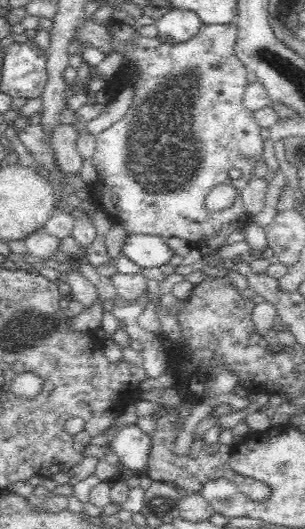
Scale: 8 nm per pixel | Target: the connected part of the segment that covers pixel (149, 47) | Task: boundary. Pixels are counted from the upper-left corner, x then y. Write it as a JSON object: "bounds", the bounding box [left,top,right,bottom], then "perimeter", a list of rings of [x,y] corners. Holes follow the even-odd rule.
{"bounds":[87,20,264,270],"perimeter":[[[108,20],[108,22],[107,22],[107,23],[106,23],[106,25],[107,25],[107,26],[108,26],[108,27],[109,27],[109,29],[110,29],[110,30],[111,30],[111,35],[112,35],[112,45],[114,45],[114,49],[116,49],[116,51],[118,51],[118,53],[120,53],[120,54],[122,54],[122,56],[124,56],[124,57],[125,57],[125,58],[128,58],[128,60],[129,60],[129,61],[130,61],[130,64],[128,64],[128,65],[127,65],[127,66],[126,66],[126,67],[124,67],[124,68],[123,68],[123,69],[121,69],[121,73],[120,73],[120,74],[119,74],[119,76],[118,76],[118,77],[117,77],[117,78],[116,78],[116,80],[114,80],[114,82],[112,82],[112,86],[111,86],[111,87],[110,87],[110,88],[109,88],[109,90],[110,90],[110,92],[111,92],[111,93],[112,93],[112,94],[113,94],[113,93],[118,93],[118,92],[119,92],[119,91],[120,91],[120,90],[122,90],[122,88],[123,88],[123,89],[125,89],[125,88],[126,88],[126,87],[132,87],[132,86],[133,86],[133,85],[134,85],[134,84],[135,84],[135,82],[134,82],[134,79],[135,79],[135,78],[139,78],[139,79],[140,79],[140,82],[138,82],[138,84],[136,84],[136,96],[134,96],[134,101],[133,101],[133,102],[132,102],[132,106],[130,106],[130,110],[128,110],[128,113],[127,113],[127,114],[126,114],[126,116],[124,116],[124,118],[122,118],[122,120],[120,120],[120,122],[116,122],[116,124],[112,124],[112,126],[110,126],[110,128],[108,128],[108,129],[107,129],[107,130],[104,130],[104,132],[100,132],[100,134],[98,134],[98,135],[97,135],[97,136],[96,136],[96,138],[95,138],[95,150],[94,150],[94,154],[92,154],[92,156],[91,156],[91,159],[92,159],[92,160],[93,160],[93,165],[94,165],[94,169],[96,169],[96,180],[94,180],[94,182],[92,182],[92,183],[91,183],[91,184],[89,184],[89,185],[88,185],[88,187],[89,187],[89,189],[90,189],[90,192],[89,192],[89,194],[88,194],[88,196],[87,196],[87,198],[88,198],[88,199],[89,199],[89,200],[90,200],[90,202],[91,202],[91,203],[92,203],[92,205],[94,205],[94,206],[95,206],[95,207],[96,207],[96,210],[104,210],[104,211],[105,211],[105,212],[106,212],[106,213],[107,213],[107,214],[108,214],[108,215],[110,215],[110,216],[111,216],[111,217],[112,217],[112,218],[113,218],[113,220],[114,220],[114,224],[117,224],[117,225],[121,225],[121,226],[122,226],[122,228],[123,228],[123,229],[124,229],[124,234],[125,234],[125,238],[124,238],[124,244],[125,244],[125,240],[126,240],[126,239],[127,239],[127,238],[128,238],[128,237],[131,237],[131,236],[134,236],[134,235],[148,235],[148,236],[160,236],[160,237],[162,237],[162,238],[163,238],[163,239],[166,239],[166,238],[170,238],[170,237],[172,237],[172,236],[176,236],[176,238],[182,238],[182,240],[186,240],[186,242],[189,242],[189,243],[191,243],[191,244],[192,244],[192,246],[193,246],[193,247],[196,247],[196,248],[197,248],[197,249],[198,249],[198,250],[199,250],[199,251],[200,251],[200,252],[201,252],[201,255],[202,255],[202,257],[201,257],[201,259],[202,259],[202,260],[204,260],[204,262],[212,262],[212,263],[213,263],[213,264],[219,264],[219,266],[224,266],[224,268],[228,268],[228,269],[229,269],[229,270],[232,270],[232,261],[233,261],[233,259],[225,259],[225,260],[219,260],[219,259],[218,259],[218,258],[216,258],[216,254],[218,254],[218,250],[220,250],[220,248],[222,248],[222,246],[224,246],[224,245],[225,245],[225,242],[226,242],[226,238],[228,238],[228,235],[229,235],[229,234],[230,234],[230,233],[231,233],[231,232],[233,232],[233,230],[236,230],[236,229],[237,229],[237,227],[238,227],[238,226],[240,226],[240,225],[245,225],[245,224],[247,224],[247,223],[248,223],[248,222],[249,222],[249,221],[250,221],[250,220],[251,220],[251,219],[250,219],[250,216],[248,216],[248,215],[246,215],[246,212],[245,212],[245,207],[244,207],[244,206],[243,206],[243,201],[242,201],[242,200],[241,200],[241,198],[242,198],[242,190],[244,190],[244,188],[245,188],[245,187],[246,187],[246,184],[248,184],[248,180],[250,180],[250,174],[252,174],[252,170],[253,170],[253,169],[254,169],[254,162],[253,162],[253,161],[254,161],[254,160],[256,160],[256,157],[258,157],[258,156],[259,156],[259,155],[261,155],[261,154],[262,154],[262,148],[263,148],[263,142],[264,142],[264,141],[263,141],[263,138],[262,138],[262,137],[261,137],[261,136],[260,136],[260,134],[259,134],[259,133],[260,133],[260,131],[261,131],[261,127],[260,127],[260,126],[259,126],[259,125],[258,125],[258,124],[257,124],[257,123],[256,123],[256,120],[255,120],[255,119],[254,119],[254,114],[255,114],[255,112],[254,112],[254,111],[252,111],[252,110],[248,110],[248,108],[246,108],[246,107],[244,107],[244,94],[246,94],[246,90],[247,90],[247,88],[248,88],[248,86],[249,86],[249,82],[248,82],[248,80],[247,80],[247,69],[246,69],[246,67],[244,67],[244,64],[243,64],[243,63],[242,63],[242,62],[241,62],[241,61],[240,61],[240,60],[239,60],[239,59],[238,59],[238,57],[236,57],[236,54],[235,54],[235,46],[236,46],[236,36],[237,36],[237,28],[236,28],[236,25],[235,25],[235,23],[232,23],[232,24],[217,24],[217,25],[204,25],[204,26],[203,26],[203,27],[202,27],[202,28],[201,28],[201,29],[200,29],[200,32],[199,32],[199,33],[198,33],[198,34],[197,34],[197,35],[196,35],[196,36],[195,36],[195,37],[192,37],[192,38],[191,38],[191,39],[188,39],[188,40],[187,40],[187,41],[186,41],[186,42],[184,42],[184,44],[176,44],[176,45],[170,45],[170,44],[161,44],[161,42],[160,42],[160,39],[158,39],[158,38],[157,38],[157,37],[156,37],[156,35],[154,35],[154,36],[150,36],[150,37],[145,37],[145,36],[144,36],[144,35],[140,35],[140,33],[138,33],[138,34],[137,34],[137,37],[136,37],[136,38],[135,38],[135,42],[136,42],[136,50],[134,50],[134,52],[132,52],[132,54],[127,54],[127,55],[123,55],[123,52],[126,52],[126,44],[127,44],[127,42],[128,42],[128,40],[130,40],[130,38],[132,38],[132,36],[134,36],[134,29],[132,29],[132,28],[133,28],[133,27],[132,27],[132,23],[118,23],[118,21],[114,21],[114,22],[109,22],[109,20]],[[246,154],[250,154],[250,155],[251,155],[251,156],[252,156],[252,158],[251,158],[251,160],[252,160],[252,161],[250,161],[250,162],[249,162],[249,163],[248,163],[248,161],[246,161],[246,159],[244,159],[244,157],[242,157],[242,156],[243,156],[243,155],[246,155]],[[230,170],[241,170],[241,171],[240,171],[240,177],[239,177],[239,178],[236,178],[236,180],[233,180],[233,179],[232,179],[232,178],[231,178],[231,177],[230,177]],[[220,184],[230,184],[230,185],[231,185],[231,186],[232,186],[232,187],[233,187],[233,188],[234,188],[234,189],[235,189],[235,190],[236,190],[236,191],[237,191],[237,200],[236,200],[236,202],[234,202],[234,205],[233,205],[233,206],[232,206],[232,208],[228,208],[228,210],[224,210],[224,212],[216,212],[216,214],[206,214],[206,213],[205,213],[205,211],[204,211],[204,202],[205,202],[205,199],[206,199],[206,196],[208,196],[208,194],[209,194],[209,193],[210,193],[210,190],[213,190],[213,189],[214,189],[214,188],[215,188],[215,187],[216,187],[216,186],[219,186],[219,185],[220,185]]]}

